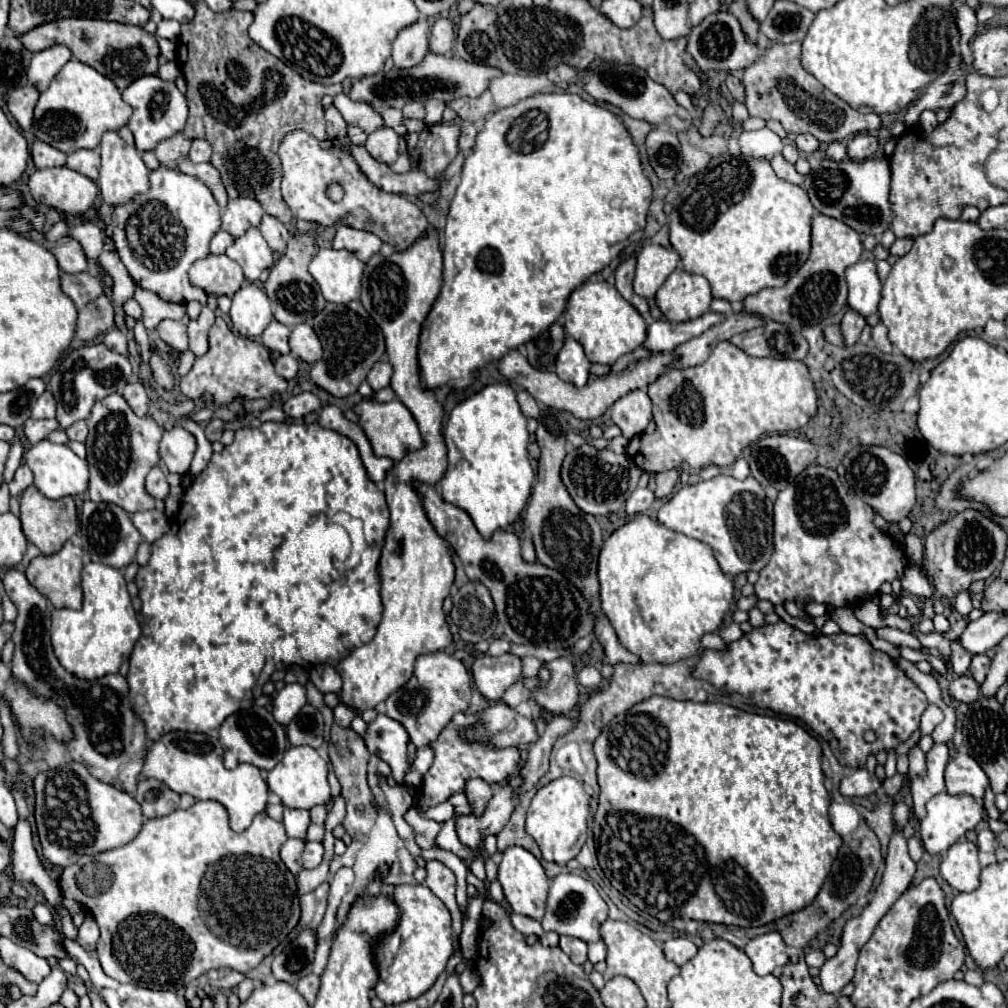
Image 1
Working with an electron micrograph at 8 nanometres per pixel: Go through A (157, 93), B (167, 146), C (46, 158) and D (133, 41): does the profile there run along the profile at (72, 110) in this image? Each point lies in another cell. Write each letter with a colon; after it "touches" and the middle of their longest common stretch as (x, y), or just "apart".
A: touches (128, 104)
B: apart
C: touches (52, 146)
D: touches (98, 71)

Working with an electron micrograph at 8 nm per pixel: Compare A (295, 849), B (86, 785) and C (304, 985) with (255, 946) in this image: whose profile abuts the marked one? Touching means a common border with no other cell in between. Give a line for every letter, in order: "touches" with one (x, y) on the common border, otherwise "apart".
A: touches (283, 861)
B: touches (108, 849)
C: apart

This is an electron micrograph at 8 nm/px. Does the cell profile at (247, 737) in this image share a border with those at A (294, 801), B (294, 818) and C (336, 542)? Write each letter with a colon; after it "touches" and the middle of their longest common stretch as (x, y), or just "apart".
A: touches (280, 759)
B: apart
C: touches (229, 715)

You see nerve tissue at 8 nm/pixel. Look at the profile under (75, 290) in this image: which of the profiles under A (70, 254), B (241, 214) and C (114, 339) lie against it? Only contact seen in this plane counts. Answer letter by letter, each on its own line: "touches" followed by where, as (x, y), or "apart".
A: touches (73, 273)
B: apart
C: apart

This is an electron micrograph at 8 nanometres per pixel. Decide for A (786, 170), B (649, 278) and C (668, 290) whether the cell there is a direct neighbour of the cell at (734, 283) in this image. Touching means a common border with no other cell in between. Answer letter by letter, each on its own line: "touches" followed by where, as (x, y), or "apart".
A: touches (782, 178)
B: touches (677, 253)
C: touches (699, 275)

